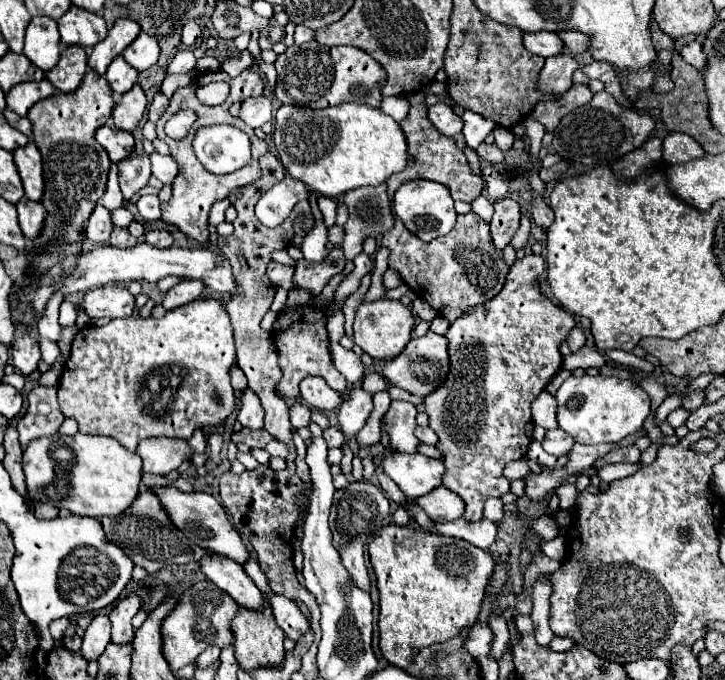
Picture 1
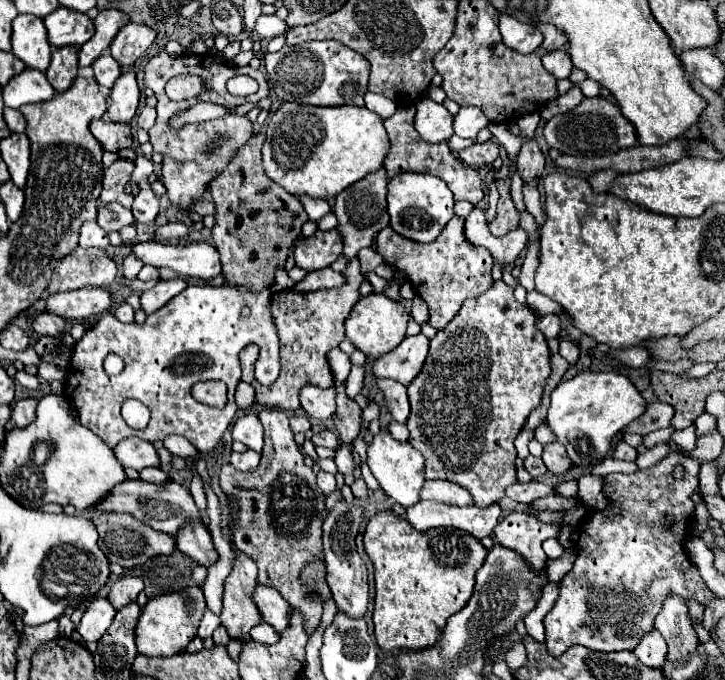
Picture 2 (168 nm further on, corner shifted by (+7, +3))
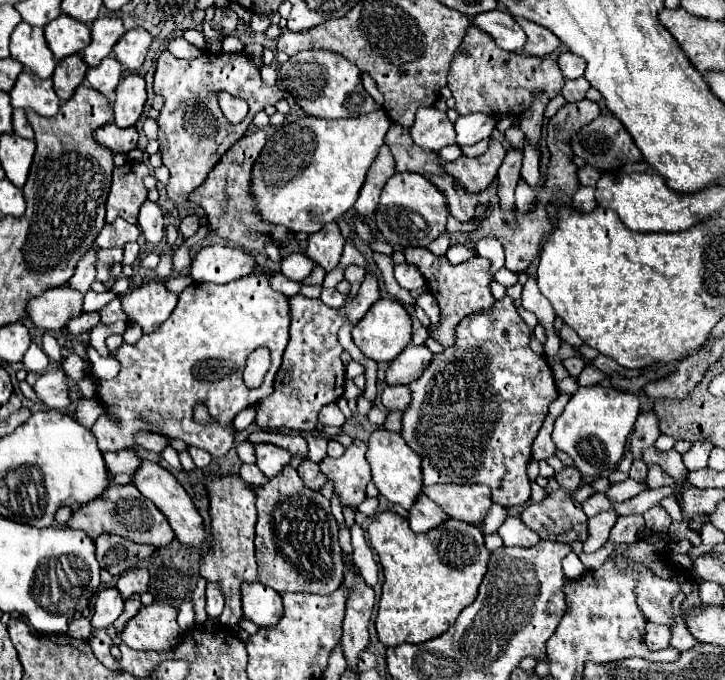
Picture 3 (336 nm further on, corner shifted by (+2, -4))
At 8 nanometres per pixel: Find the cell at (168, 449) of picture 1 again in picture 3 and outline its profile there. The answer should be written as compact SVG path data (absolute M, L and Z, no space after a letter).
M123 448L119 452L107 452L103 456L105 456L105 464L107 464L107 470L111 472L111 476L115 476L119 472L135 474L137 468L141 466L141 456L133 448Z

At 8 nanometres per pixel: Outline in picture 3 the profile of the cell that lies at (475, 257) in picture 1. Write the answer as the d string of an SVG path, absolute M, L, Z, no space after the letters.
M405 248L403 254L405 254L407 262L417 266L419 272L425 276L427 288L435 296L439 310L441 310L441 322L435 330L431 330L429 336L435 338L443 346L451 346L453 338L455 338L455 326L459 324L459 320L463 320L465 316L475 314L479 310L487 310L495 302L495 298L489 290L489 284L493 278L491 262L487 258L475 256L463 264L451 264L445 256L435 256L429 248Z

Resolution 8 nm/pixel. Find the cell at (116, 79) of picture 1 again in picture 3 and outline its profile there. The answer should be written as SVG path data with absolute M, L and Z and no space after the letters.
M109 54L99 66L87 70L85 80L103 96L111 96L121 80L121 64L115 60L113 54Z

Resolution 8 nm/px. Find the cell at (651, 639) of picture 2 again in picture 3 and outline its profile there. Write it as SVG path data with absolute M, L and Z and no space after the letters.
M647 622L645 644L647 644L649 650L657 652L657 650L663 650L663 648L669 648L669 640L671 640L671 630L667 626Z

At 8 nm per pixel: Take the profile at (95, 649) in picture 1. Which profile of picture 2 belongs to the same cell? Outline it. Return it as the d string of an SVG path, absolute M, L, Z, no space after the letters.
M98 597L84 611L84 617L78 625L78 633L84 637L84 641L98 641L110 627L114 615L116 615L116 611L114 611L110 599Z

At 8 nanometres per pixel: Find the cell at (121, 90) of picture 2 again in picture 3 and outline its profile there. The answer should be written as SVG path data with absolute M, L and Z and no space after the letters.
M127 76L119 82L115 94L117 94L115 104L113 104L115 124L119 128L135 126L135 122L139 120L143 112L145 100L147 100L145 80L141 76Z

